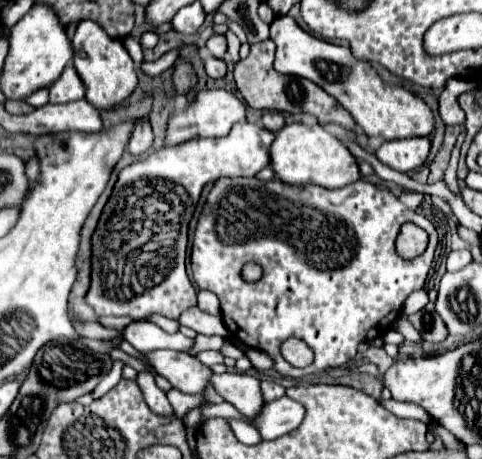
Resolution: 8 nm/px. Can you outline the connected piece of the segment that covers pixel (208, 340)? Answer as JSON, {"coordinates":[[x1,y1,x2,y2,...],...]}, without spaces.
{"coordinates":[[198,334,196,336,196,346,190,350,190,354,198,354,200,350,220,350,226,342,228,342,228,338,224,338,224,336]]}

